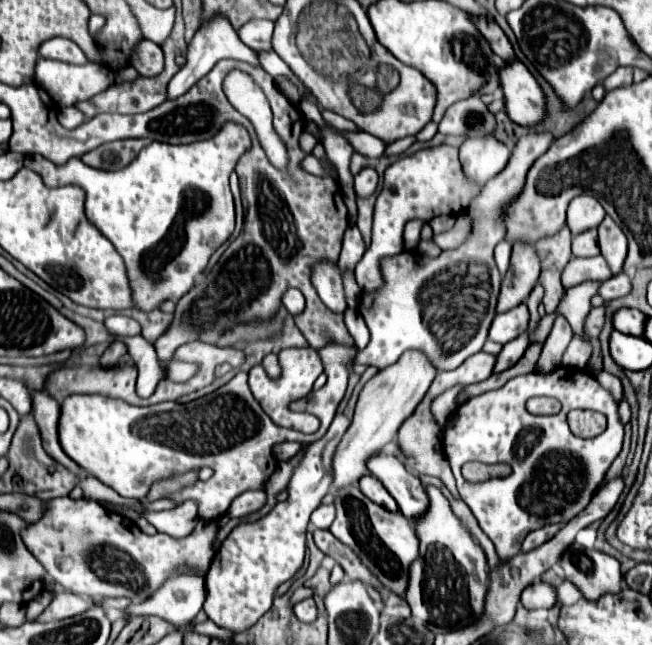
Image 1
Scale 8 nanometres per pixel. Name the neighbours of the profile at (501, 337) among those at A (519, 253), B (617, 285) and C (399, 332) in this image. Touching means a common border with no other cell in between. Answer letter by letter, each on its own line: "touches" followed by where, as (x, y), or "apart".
A: touches (505, 311)
B: apart
C: touches (490, 325)

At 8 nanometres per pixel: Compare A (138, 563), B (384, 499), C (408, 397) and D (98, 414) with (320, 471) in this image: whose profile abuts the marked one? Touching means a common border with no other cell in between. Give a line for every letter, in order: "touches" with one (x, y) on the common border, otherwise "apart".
A: touches (210, 563)
B: apart
C: touches (333, 454)
D: touches (325, 432)

